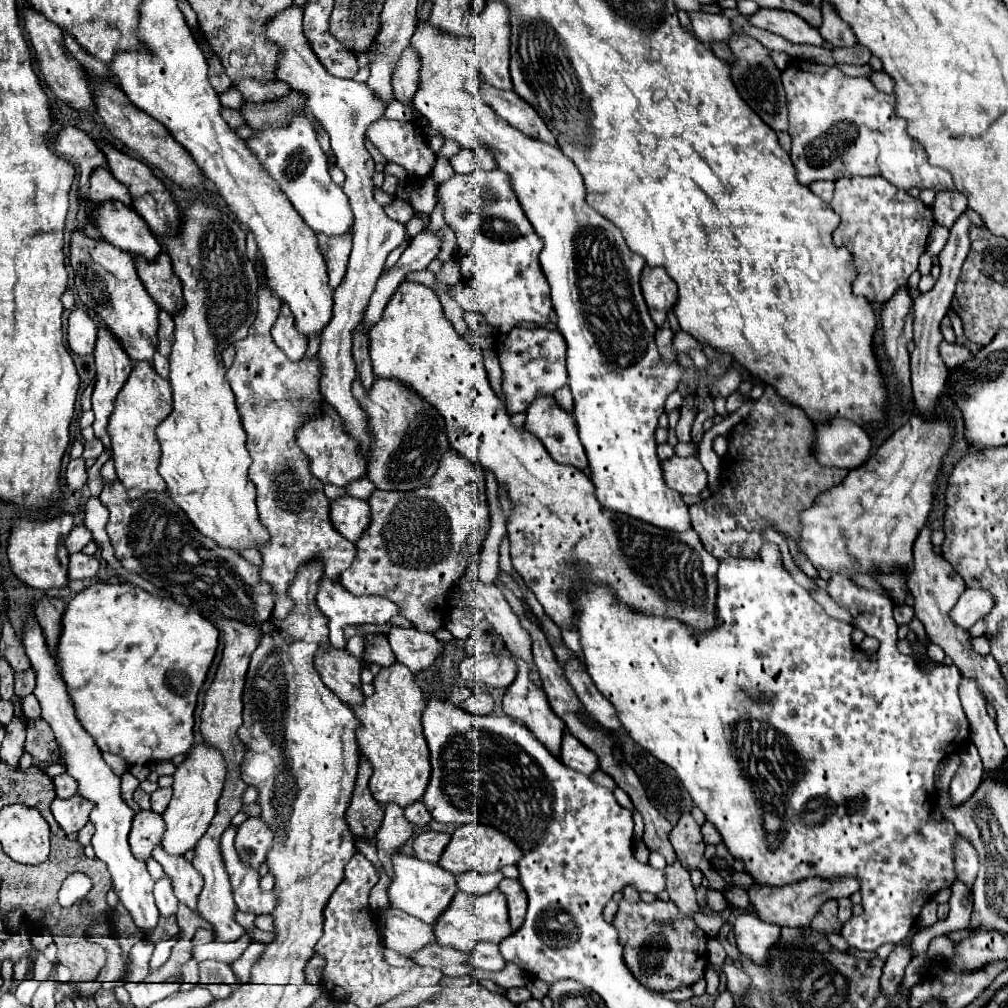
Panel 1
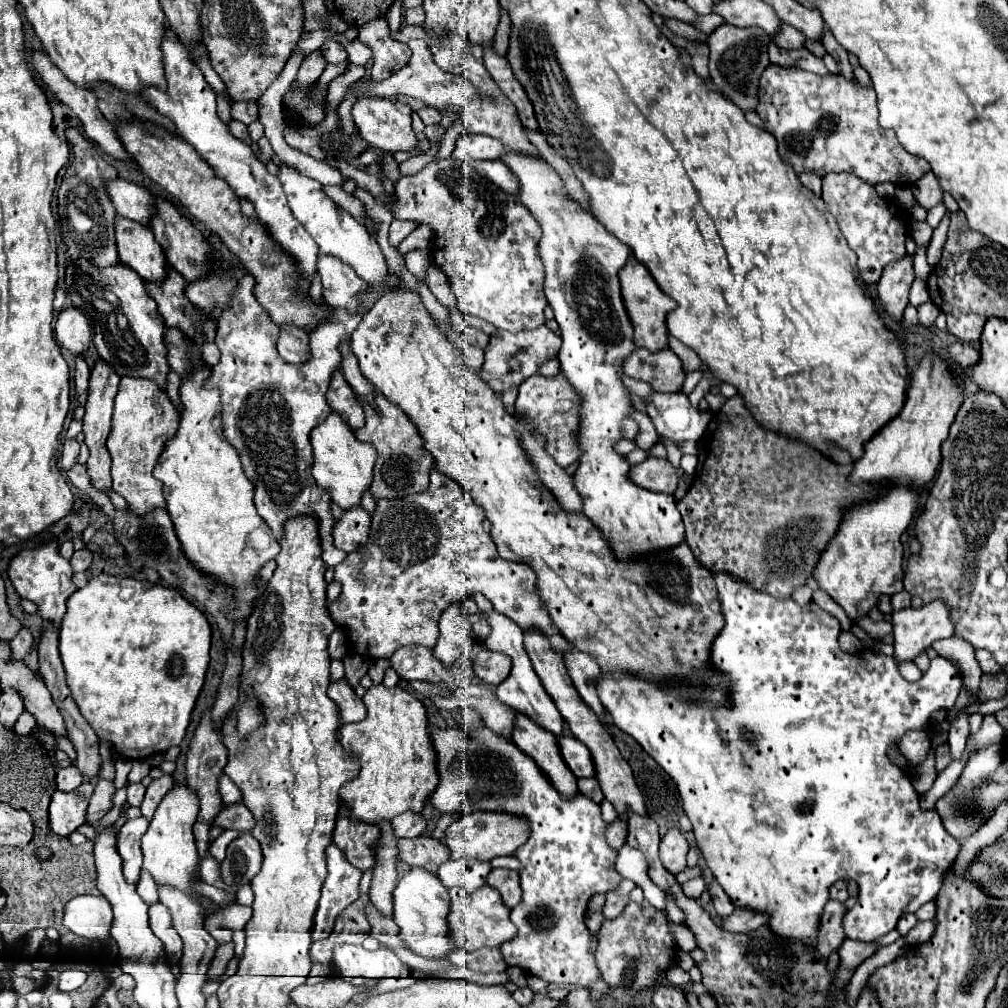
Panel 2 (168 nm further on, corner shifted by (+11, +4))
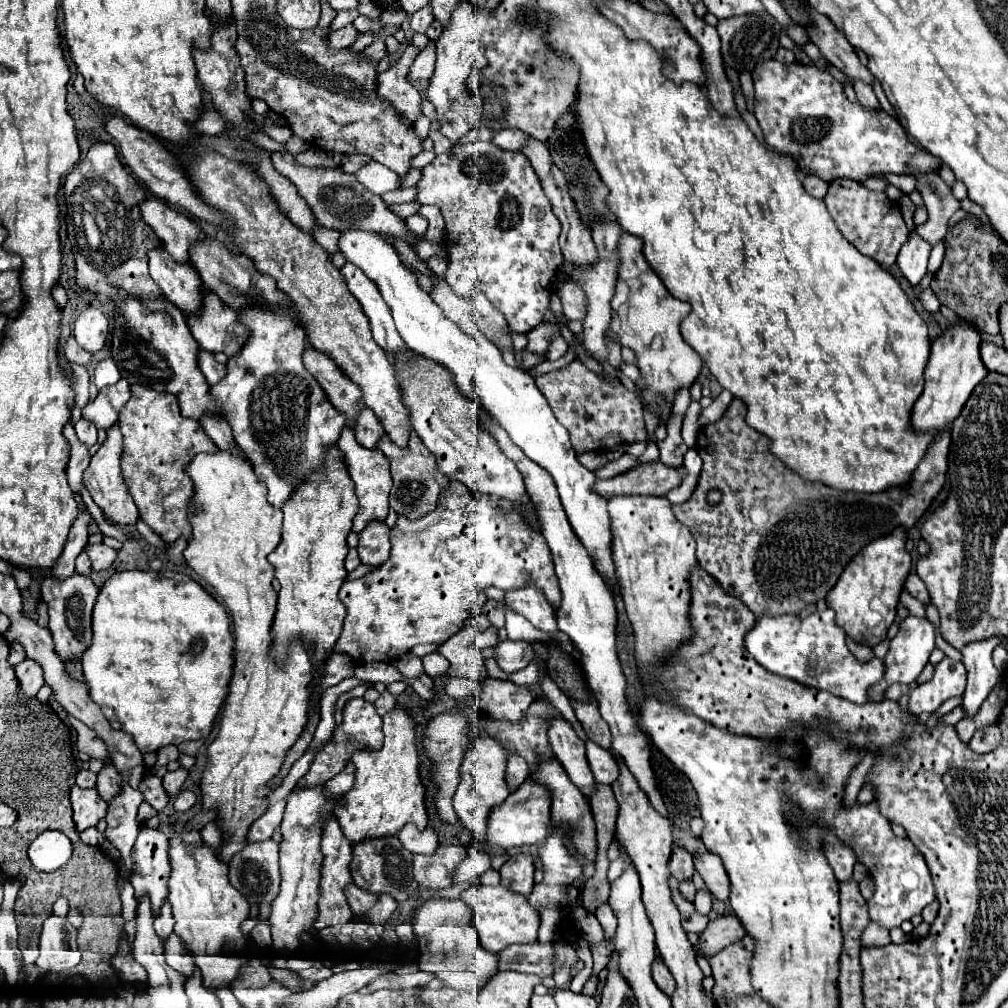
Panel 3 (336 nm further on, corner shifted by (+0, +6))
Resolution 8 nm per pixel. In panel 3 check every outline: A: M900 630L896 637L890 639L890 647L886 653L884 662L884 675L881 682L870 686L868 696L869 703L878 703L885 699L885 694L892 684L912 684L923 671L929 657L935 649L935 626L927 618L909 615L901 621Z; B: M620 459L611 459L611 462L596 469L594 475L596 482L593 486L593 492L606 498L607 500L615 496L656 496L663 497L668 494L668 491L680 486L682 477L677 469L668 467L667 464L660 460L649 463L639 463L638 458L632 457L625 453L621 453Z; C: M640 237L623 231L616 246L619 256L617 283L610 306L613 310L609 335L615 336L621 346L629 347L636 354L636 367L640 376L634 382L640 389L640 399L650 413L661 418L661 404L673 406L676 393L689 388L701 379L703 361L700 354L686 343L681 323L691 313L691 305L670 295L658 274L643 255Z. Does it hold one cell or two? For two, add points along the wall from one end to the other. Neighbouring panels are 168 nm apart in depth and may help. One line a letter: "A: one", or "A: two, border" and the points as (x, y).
A: one
B: two, border (639, 464), (609, 478), (597, 479)
C: one

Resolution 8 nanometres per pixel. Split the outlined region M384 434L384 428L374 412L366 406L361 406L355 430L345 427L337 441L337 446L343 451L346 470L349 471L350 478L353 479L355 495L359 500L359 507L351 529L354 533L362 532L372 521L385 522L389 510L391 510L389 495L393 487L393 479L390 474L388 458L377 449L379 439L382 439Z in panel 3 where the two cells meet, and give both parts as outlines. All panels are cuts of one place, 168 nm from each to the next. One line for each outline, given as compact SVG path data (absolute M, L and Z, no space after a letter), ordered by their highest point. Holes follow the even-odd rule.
M361 406L356 420L356 441L367 449L375 450L378 447L379 439L382 439L384 434L384 428L374 412L366 406Z
M345 427L342 430L337 441L337 446L343 451L346 470L349 471L350 478L353 479L355 495L357 495L357 499L359 500L359 507L353 519L351 531L360 533L372 521L385 522L389 510L391 510L389 495L393 487L393 479L390 474L388 458L377 448L375 450L367 449L360 445L356 441L355 430L350 430L349 427Z

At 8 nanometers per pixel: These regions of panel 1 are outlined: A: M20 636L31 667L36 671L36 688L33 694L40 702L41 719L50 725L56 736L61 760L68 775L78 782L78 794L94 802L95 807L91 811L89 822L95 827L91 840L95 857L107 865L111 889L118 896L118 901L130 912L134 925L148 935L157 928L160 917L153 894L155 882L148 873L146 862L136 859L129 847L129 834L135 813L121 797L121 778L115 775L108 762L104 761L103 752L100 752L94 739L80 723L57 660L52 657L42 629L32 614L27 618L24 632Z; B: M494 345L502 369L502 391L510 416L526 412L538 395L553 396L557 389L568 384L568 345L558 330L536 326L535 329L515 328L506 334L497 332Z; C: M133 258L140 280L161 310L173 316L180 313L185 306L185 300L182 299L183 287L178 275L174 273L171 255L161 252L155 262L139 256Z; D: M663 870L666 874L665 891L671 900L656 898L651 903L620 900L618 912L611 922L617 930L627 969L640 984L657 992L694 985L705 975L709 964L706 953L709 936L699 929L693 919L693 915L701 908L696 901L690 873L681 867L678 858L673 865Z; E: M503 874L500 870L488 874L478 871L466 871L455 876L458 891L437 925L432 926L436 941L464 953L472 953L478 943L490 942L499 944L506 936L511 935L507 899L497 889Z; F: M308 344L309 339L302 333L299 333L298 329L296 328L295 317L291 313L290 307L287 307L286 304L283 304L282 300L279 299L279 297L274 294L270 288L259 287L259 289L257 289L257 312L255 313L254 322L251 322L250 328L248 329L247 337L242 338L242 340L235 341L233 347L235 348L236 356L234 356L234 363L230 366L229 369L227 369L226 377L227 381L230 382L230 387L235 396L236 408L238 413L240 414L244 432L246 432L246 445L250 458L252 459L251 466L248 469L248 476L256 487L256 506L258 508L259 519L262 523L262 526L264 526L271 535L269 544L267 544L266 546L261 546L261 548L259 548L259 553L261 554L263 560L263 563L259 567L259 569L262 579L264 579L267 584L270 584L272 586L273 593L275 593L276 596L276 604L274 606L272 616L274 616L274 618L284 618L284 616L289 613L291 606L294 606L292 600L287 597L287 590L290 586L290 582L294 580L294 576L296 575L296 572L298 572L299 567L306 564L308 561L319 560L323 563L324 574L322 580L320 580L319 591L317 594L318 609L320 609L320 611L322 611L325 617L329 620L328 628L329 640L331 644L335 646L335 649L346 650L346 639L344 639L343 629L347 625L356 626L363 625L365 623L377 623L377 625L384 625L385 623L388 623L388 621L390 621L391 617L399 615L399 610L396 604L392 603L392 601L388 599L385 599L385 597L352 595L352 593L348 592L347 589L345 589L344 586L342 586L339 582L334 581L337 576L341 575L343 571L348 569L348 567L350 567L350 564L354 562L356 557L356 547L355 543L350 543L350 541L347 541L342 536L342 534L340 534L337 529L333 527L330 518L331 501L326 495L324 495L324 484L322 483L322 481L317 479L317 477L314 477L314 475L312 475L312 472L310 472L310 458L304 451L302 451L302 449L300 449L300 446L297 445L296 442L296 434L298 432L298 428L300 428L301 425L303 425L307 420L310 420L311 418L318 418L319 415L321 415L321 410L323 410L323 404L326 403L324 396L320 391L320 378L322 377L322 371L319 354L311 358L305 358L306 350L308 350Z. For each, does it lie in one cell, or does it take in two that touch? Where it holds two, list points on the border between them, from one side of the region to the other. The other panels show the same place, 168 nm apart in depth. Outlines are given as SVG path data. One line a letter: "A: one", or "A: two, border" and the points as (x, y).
A: one
B: one
C: one
D: two, border (671, 900), (682, 914), (692, 918)
E: two, border (496, 888), (484, 894), (469, 894), (458, 890)
F: two, border (283, 304), (280, 307), (279, 315), (270, 329), (272, 340), (292, 360), (304, 358)

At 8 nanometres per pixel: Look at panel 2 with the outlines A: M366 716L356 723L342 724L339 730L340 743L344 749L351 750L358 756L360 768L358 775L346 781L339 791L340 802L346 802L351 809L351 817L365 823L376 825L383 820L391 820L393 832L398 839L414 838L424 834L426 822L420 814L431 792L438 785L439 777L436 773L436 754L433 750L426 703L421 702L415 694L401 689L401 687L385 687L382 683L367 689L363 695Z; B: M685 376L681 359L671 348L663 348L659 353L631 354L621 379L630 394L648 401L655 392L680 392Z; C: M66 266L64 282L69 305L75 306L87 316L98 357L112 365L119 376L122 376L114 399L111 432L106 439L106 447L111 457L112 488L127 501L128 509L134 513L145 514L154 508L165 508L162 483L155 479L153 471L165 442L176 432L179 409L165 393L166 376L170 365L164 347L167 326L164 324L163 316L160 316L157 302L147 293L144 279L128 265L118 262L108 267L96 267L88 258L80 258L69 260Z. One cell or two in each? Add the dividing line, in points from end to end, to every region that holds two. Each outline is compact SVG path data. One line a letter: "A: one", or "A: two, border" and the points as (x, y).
A: two, border (419, 813), (414, 811), (401, 812), (390, 819)
B: two, border (625, 374), (645, 380), (655, 391)
C: two, border (122, 377), (125, 375), (143, 376), (152, 380), (164, 391)

